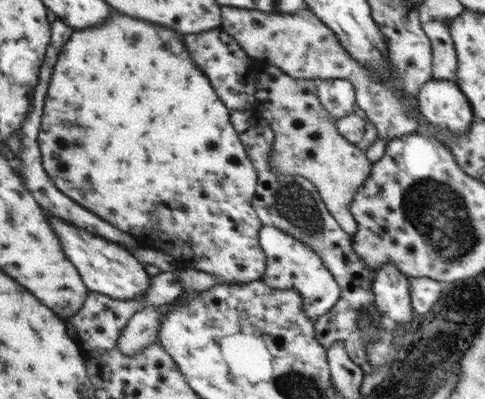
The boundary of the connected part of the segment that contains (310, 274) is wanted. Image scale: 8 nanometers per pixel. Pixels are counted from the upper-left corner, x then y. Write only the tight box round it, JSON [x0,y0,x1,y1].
[258,225,341,321]

